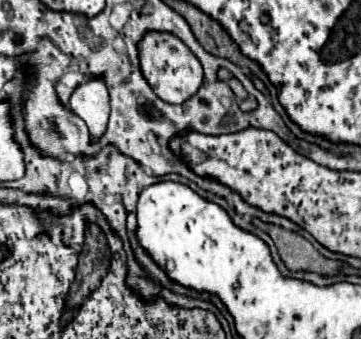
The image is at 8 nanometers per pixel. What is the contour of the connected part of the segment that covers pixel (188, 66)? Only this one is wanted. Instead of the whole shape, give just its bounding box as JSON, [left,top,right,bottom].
[139,32,203,104]

